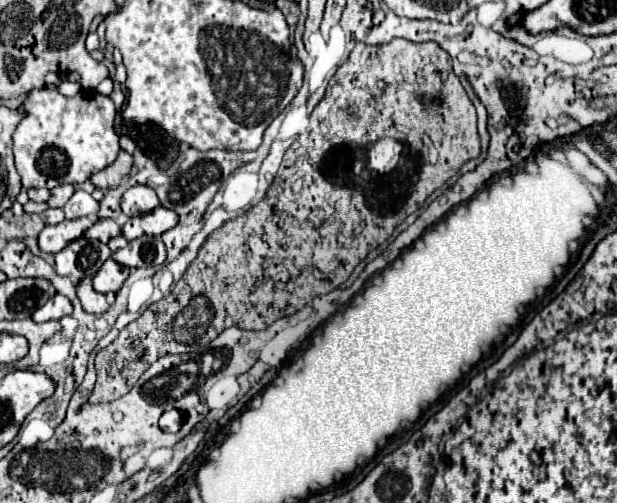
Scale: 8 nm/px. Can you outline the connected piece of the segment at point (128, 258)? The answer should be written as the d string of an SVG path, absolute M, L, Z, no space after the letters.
M140 236L128 242L126 248L120 248L112 254L120 266L140 268L140 266L160 266L166 260L164 242L158 236Z

